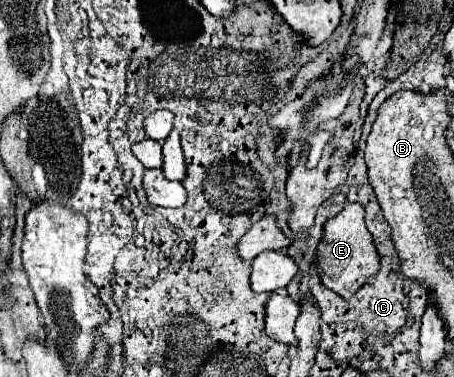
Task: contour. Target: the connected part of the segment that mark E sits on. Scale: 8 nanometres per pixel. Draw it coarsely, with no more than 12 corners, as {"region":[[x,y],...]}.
{"region":[[346,202],[316,248],[322,284],[346,300],[380,270],[364,208]]}

